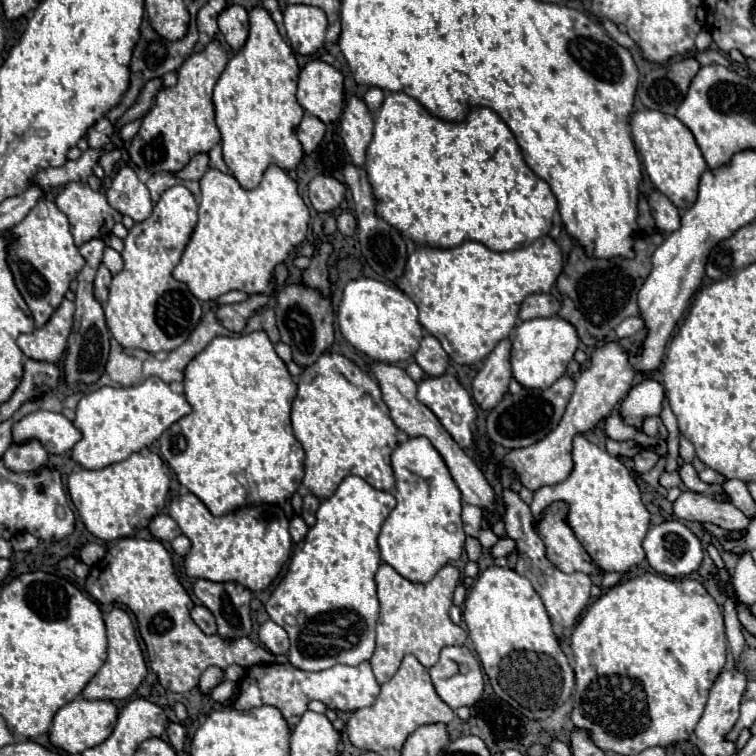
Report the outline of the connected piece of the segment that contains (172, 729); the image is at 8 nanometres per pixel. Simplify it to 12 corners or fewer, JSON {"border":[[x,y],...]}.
{"border":[[170,724],[168,740],[182,752],[188,728],[182,724]]}

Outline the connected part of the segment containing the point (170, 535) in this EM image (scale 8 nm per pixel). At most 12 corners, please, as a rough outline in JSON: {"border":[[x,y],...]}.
{"border":[[158,514],[150,522],[150,532],[168,542],[182,530],[168,514]]}

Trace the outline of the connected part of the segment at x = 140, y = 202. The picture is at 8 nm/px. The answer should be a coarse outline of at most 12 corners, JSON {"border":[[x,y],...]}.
{"border":[[130,166],[118,170],[106,200],[122,216],[152,214],[150,192]]}

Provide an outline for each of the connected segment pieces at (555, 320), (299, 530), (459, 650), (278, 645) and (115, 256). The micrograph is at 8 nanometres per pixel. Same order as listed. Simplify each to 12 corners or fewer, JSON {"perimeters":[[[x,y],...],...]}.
{"perimeters":[[[560,316],[518,324],[512,374],[550,388],[580,344]],[[292,512],[290,536],[294,542],[300,542],[308,526],[306,522]],[[446,646],[430,668],[436,694],[452,708],[474,706],[484,690],[480,662]],[[272,620],[260,626],[260,642],[272,654],[288,654],[290,642]],[[108,246],[104,264],[112,274],[122,270],[122,256]]]}

